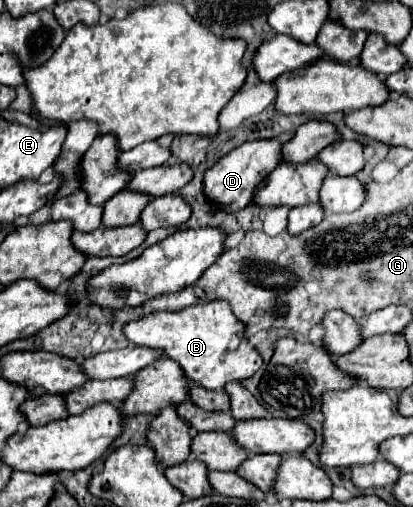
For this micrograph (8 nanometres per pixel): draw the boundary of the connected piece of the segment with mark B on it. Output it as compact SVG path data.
M222 299L180 311L156 311L124 325L130 343L164 349L164 355L174 359L190 381L206 389L222 389L230 381L248 379L262 367L262 355L250 345L244 331L244 323L232 315L232 309Z

